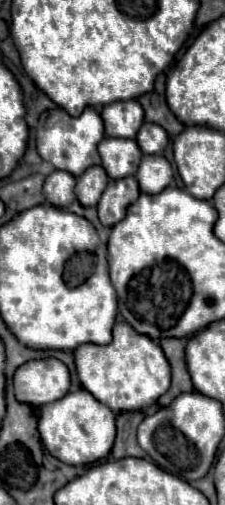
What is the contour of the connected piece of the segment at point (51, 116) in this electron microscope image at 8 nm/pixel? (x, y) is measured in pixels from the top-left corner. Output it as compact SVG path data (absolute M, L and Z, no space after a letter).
M87 107L79 117L67 115L63 109L45 111L39 115L37 123L37 151L39 155L49 161L55 169L69 171L71 175L79 177L87 167L99 165L97 145L103 139L103 119L92 107Z

